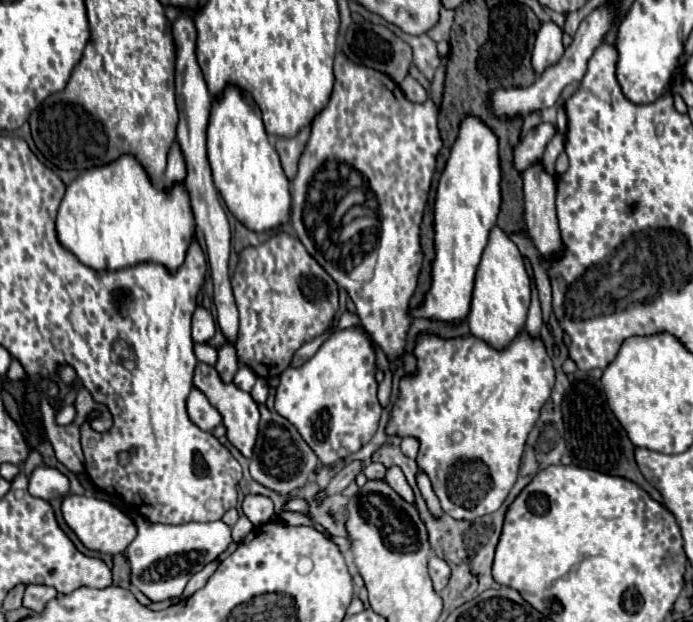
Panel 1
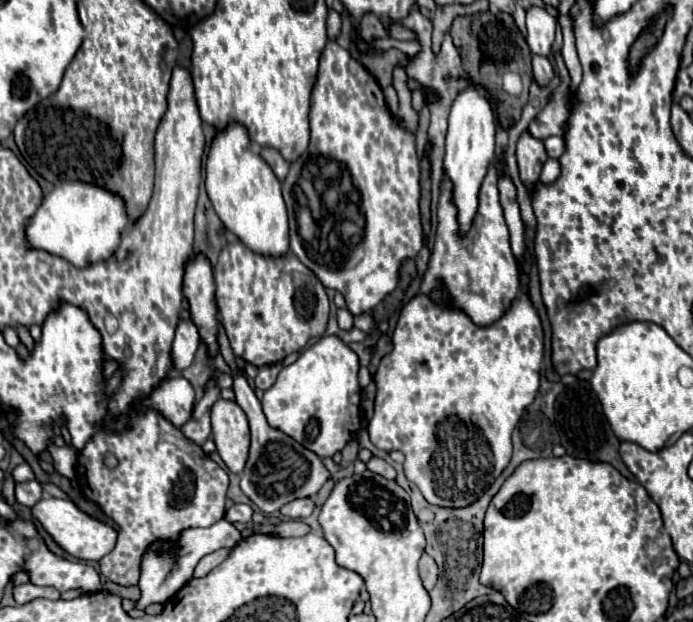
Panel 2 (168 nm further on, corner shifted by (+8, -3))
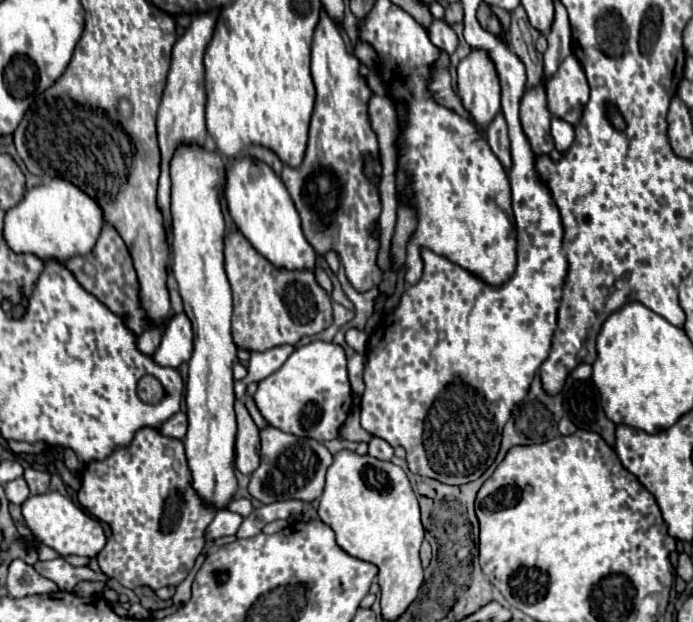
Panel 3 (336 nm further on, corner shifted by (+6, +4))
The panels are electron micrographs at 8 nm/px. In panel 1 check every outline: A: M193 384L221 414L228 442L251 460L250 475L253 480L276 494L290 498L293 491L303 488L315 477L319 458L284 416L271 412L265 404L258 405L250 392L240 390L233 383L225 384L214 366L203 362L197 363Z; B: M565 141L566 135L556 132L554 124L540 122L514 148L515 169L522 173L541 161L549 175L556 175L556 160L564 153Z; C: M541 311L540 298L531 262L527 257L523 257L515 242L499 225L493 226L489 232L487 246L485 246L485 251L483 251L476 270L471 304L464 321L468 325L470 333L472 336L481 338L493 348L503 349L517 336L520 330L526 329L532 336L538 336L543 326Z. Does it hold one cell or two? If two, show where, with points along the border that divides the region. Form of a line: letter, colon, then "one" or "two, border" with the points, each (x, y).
A: two, border (258, 405), (259, 421), (257, 435), (250, 459)
B: two, border (556, 132), (546, 144), (540, 157), (541, 160)
C: two, border (523, 257), (530, 285), (530, 300), (524, 328)

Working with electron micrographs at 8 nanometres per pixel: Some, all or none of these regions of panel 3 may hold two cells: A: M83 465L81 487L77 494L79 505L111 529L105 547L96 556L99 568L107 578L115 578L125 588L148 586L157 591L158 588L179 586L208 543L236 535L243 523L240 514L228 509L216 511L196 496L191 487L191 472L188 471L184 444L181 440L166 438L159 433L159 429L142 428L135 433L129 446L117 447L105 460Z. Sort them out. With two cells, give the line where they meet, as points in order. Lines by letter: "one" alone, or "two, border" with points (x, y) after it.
A: two, border (216, 511), (204, 532), (207, 543)

